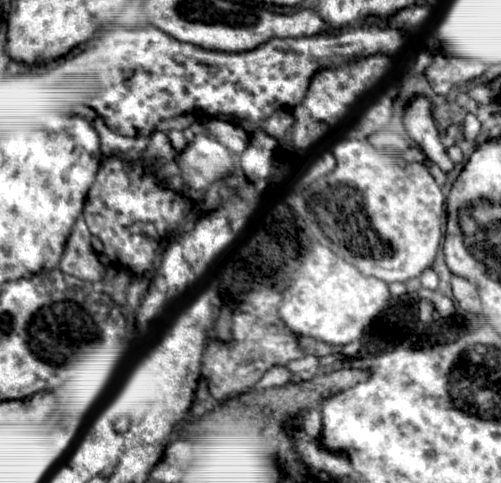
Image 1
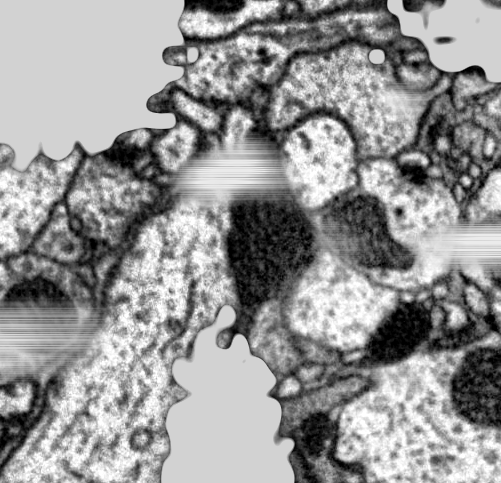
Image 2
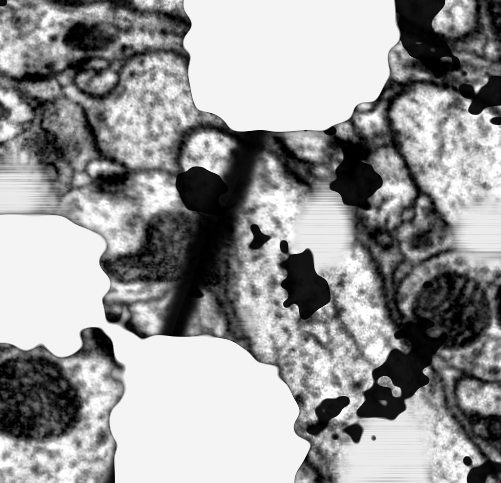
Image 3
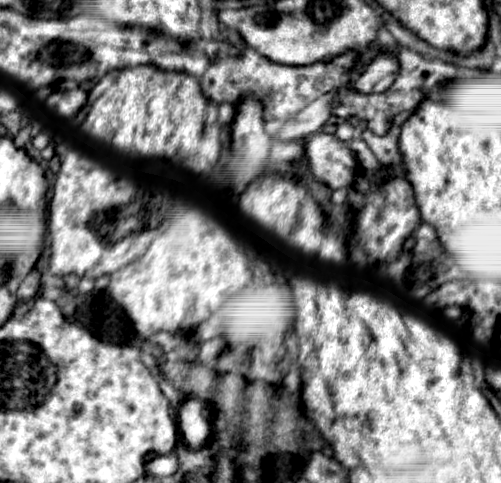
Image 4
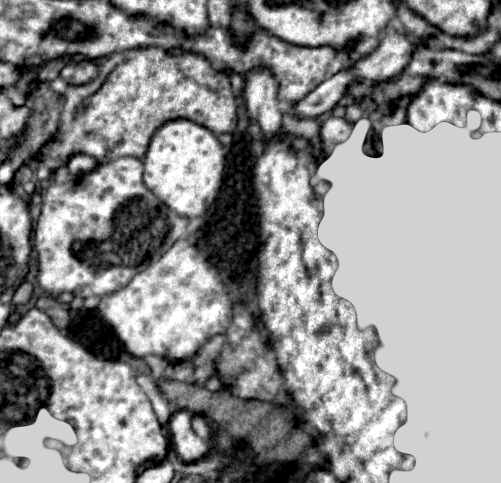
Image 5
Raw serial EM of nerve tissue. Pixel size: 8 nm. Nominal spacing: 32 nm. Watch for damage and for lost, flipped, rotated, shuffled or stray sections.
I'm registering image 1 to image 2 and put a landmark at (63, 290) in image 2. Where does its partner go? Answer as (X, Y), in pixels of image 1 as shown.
(91, 311)

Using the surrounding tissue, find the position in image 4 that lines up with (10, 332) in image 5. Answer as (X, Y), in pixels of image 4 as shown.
(15, 323)

